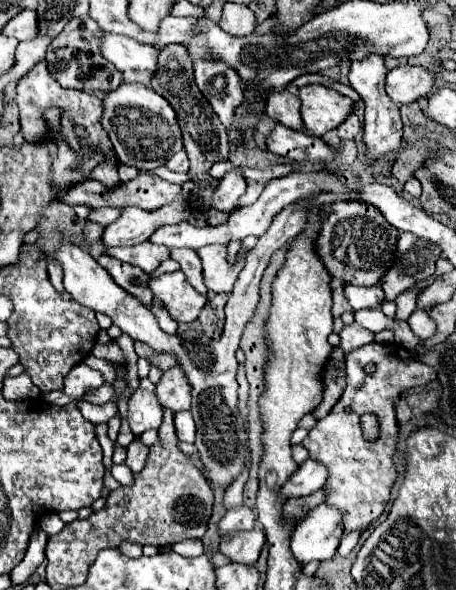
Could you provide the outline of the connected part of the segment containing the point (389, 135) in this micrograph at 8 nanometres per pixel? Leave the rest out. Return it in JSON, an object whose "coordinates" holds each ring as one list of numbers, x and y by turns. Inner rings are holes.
{"coordinates":[[371,55,369,59,355,61,349,71,349,85,361,95,365,101,365,121,363,121,363,143,365,143,365,159,367,165,377,161,389,151,395,151,401,145,401,135,403,135,403,125,399,117,399,107,391,101,391,97,385,91,385,75,387,69,383,65,381,55]]}

